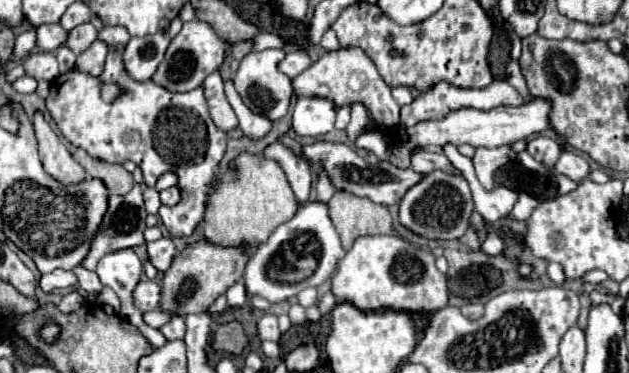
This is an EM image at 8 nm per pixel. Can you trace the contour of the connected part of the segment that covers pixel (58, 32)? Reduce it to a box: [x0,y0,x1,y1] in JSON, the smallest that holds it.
[37,23,67,51]

